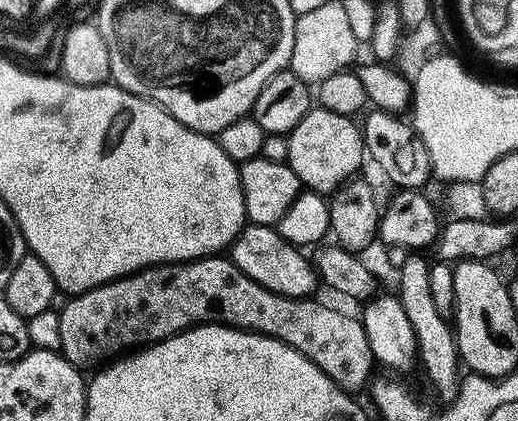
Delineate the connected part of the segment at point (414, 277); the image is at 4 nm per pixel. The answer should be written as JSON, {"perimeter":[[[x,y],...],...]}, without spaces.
{"perimeter":[[[410,254],[401,266],[401,287],[397,289],[398,298],[411,320],[412,328],[416,331],[418,356],[422,368],[425,367],[428,379],[439,393],[440,397],[451,403],[460,392],[461,370],[460,358],[457,354],[456,334],[450,322],[440,315],[433,300],[430,279],[431,265],[429,261]]]}

